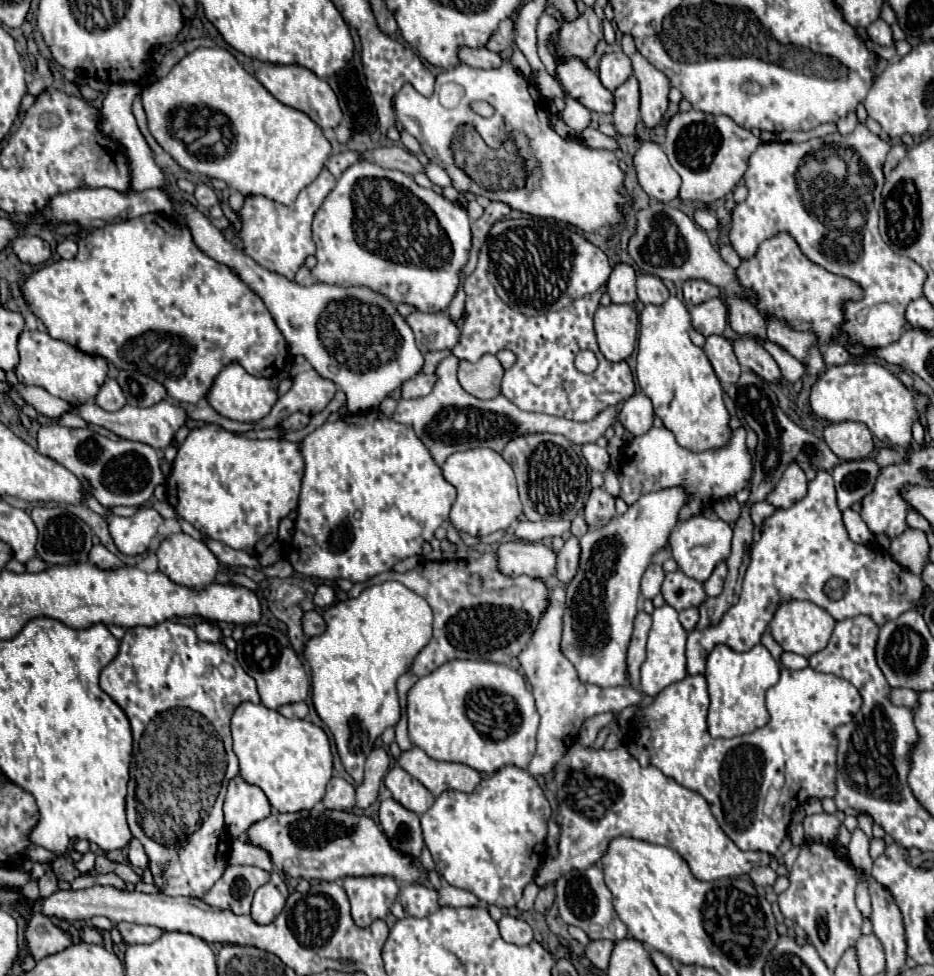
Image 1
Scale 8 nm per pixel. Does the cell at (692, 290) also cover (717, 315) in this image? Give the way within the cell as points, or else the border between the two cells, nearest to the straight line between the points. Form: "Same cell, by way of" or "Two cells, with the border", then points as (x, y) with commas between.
Two cells, with the border (689, 310), (693, 308), (693, 306), (698, 306), (699, 304), (706, 302), (707, 300), (711, 300), (711, 298), (722, 297)

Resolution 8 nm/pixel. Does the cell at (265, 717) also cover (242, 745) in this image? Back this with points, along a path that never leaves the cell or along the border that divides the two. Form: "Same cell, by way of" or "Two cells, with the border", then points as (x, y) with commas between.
Same cell, by way of (248, 721)

